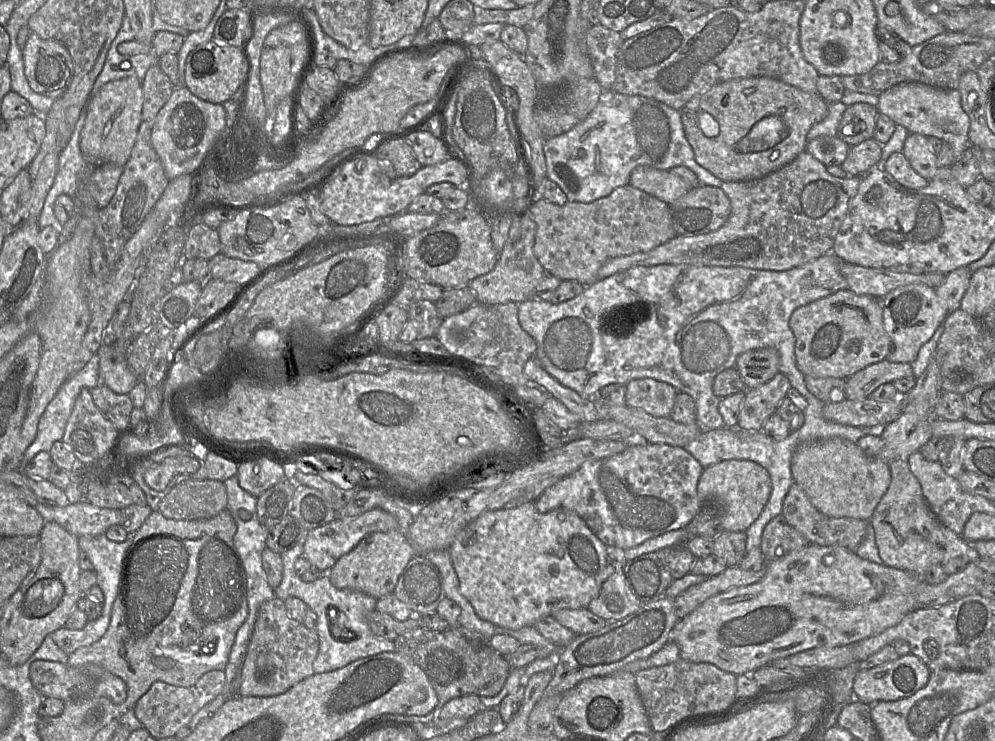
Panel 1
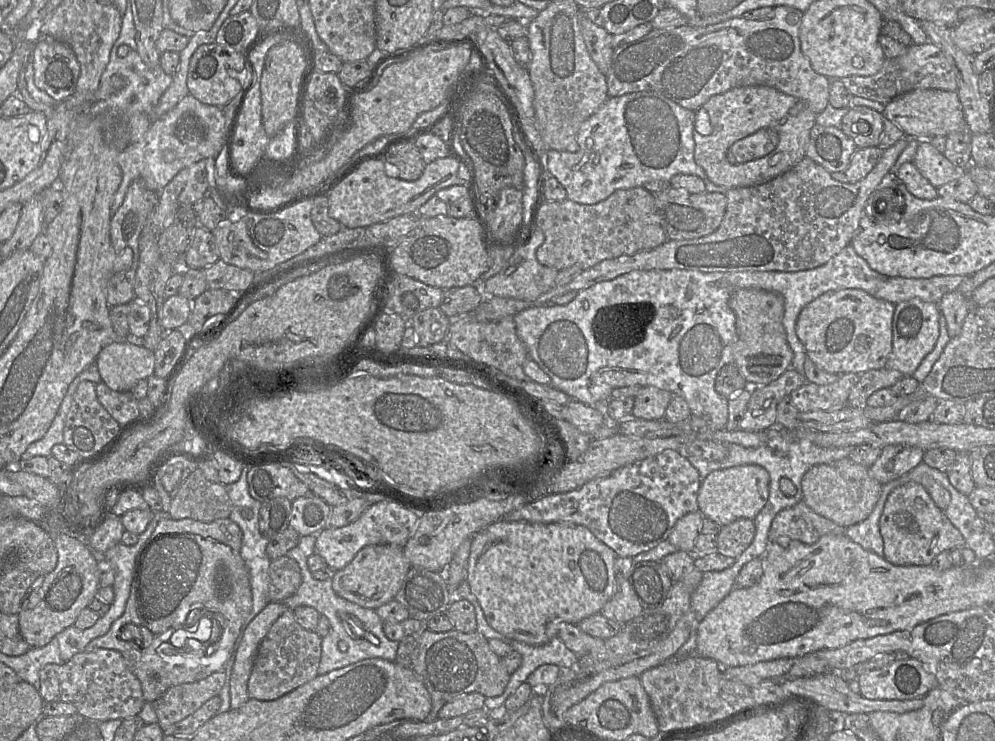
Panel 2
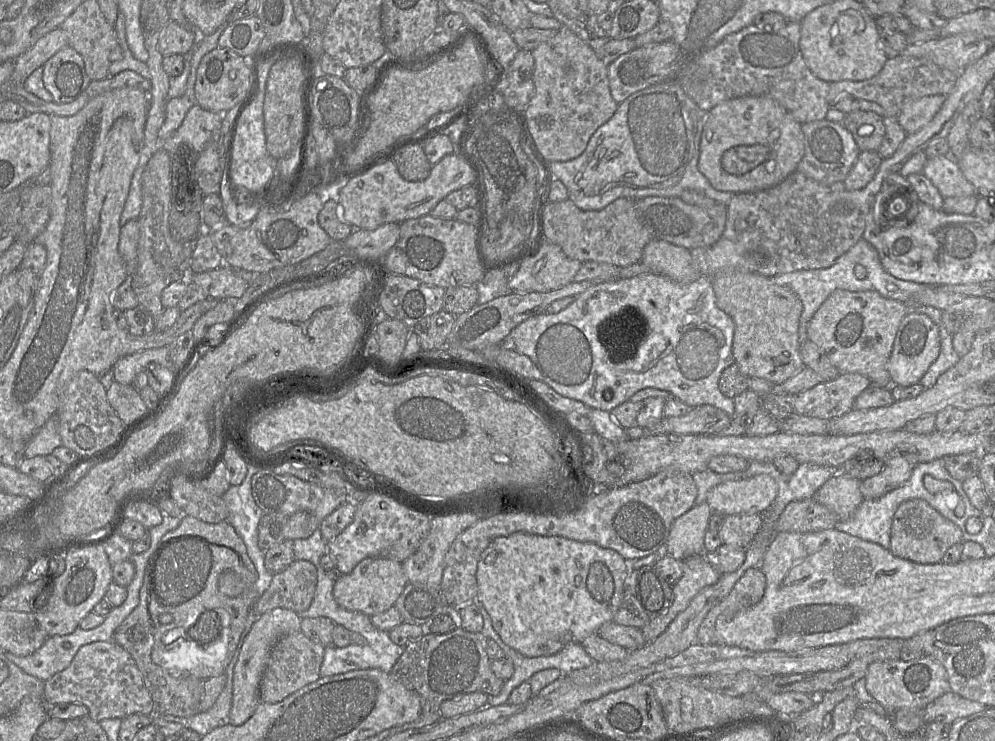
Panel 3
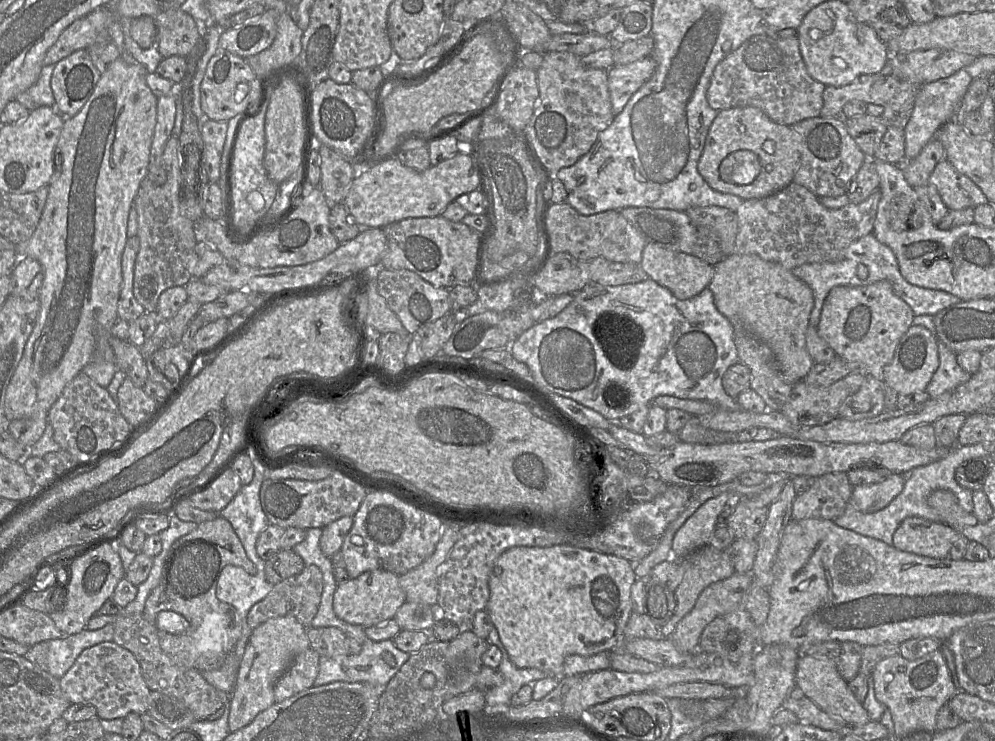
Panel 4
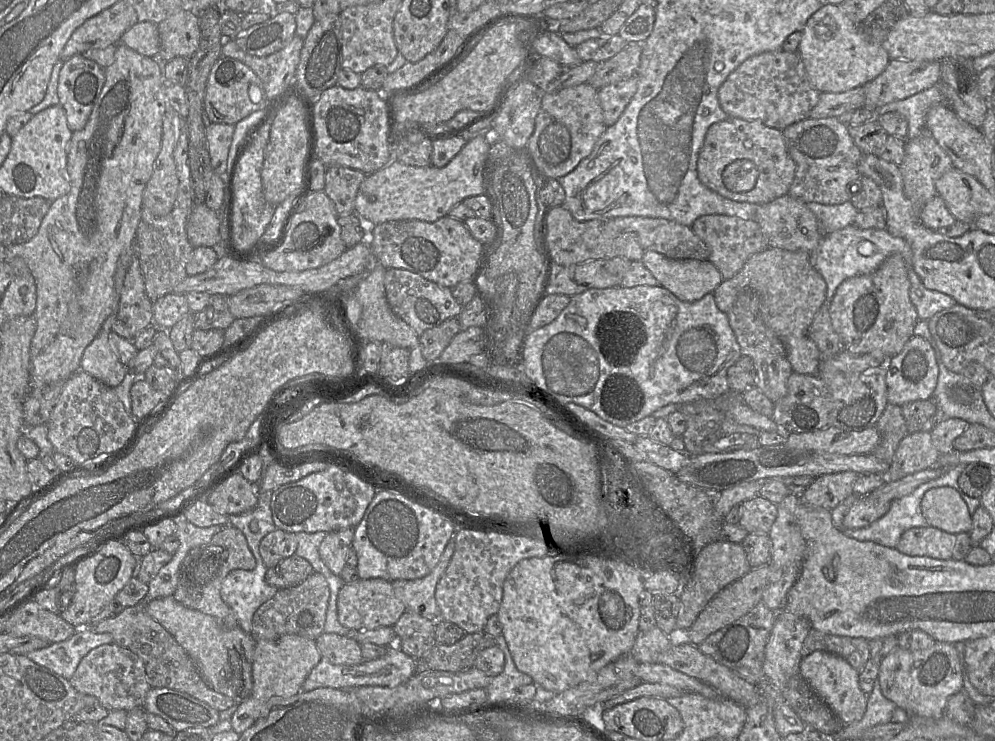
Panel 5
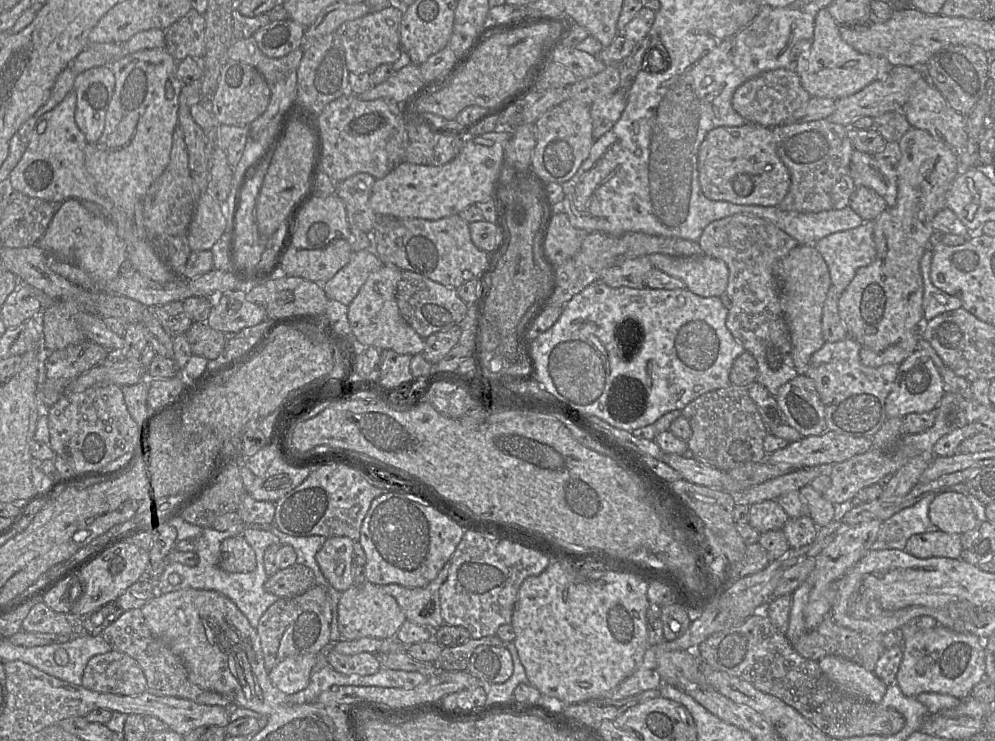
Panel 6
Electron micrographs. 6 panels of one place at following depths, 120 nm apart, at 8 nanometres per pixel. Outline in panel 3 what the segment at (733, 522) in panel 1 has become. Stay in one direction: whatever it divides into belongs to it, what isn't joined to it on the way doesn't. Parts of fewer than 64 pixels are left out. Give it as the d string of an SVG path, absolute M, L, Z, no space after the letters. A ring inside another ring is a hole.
M768 474L729 480L713 487L706 501L713 513L722 515L765 513L778 494L777 482Z

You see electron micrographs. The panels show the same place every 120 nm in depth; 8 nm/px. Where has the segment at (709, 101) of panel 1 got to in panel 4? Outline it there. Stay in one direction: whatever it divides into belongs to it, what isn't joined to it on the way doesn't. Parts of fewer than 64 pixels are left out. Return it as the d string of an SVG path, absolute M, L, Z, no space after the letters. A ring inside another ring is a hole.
M754 106L718 111L707 133L697 171L714 190L743 200L769 196L789 185L801 158L801 139L793 127L778 124Z

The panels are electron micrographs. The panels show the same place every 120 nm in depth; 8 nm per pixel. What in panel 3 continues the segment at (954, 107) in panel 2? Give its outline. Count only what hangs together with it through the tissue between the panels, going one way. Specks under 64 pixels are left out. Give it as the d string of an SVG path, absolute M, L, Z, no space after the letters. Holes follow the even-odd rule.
M947 95L924 96L907 104L897 116L907 134L913 134L927 125L941 109Z

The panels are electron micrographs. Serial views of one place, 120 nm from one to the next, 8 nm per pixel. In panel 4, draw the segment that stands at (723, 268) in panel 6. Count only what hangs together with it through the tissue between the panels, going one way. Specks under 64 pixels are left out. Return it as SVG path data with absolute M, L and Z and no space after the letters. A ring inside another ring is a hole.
M646 243L640 263L648 276L680 299L689 299L708 287L714 266L683 252Z

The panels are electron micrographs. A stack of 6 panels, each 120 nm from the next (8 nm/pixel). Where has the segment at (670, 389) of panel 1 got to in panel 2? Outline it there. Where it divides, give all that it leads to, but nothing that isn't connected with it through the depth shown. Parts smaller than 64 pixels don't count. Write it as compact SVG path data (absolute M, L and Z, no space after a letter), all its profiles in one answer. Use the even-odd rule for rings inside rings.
M644 386L634 396L632 416L645 420L664 418L672 393L655 386Z

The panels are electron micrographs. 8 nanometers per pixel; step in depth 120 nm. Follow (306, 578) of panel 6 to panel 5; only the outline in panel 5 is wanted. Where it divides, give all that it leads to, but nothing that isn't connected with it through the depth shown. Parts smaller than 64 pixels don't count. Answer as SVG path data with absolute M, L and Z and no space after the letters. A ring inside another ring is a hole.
M296 554L282 558L275 566L267 568L267 584L284 589L296 586L314 572L310 563Z

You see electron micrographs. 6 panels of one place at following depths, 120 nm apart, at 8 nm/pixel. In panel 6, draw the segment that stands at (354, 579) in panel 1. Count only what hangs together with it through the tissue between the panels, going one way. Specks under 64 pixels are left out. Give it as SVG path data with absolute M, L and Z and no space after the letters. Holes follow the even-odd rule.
M366 581L362 585L352 585L341 593L338 603L338 629L342 639L356 640L363 637L393 639L405 621L405 613L396 599L382 591L381 585Z

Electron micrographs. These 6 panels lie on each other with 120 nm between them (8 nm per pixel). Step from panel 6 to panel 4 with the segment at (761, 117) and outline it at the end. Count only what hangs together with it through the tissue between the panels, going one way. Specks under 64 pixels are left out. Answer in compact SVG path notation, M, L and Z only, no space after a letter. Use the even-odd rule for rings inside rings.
M755 35L718 63L706 98L716 111L754 106L774 122L793 126L802 120L820 116L825 87L808 74L797 36L779 39Z

